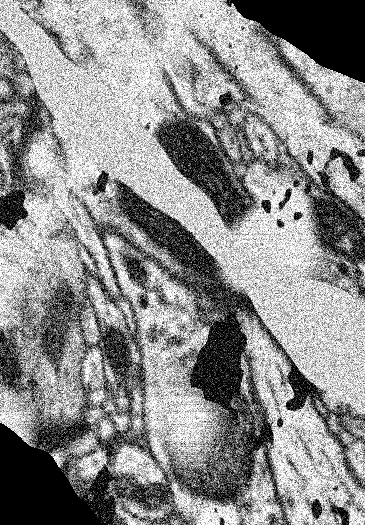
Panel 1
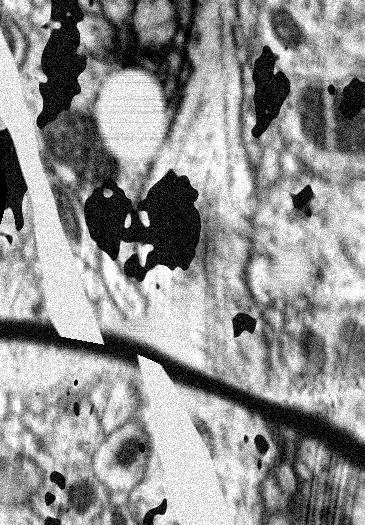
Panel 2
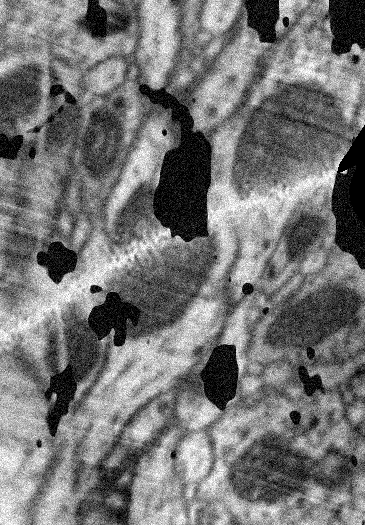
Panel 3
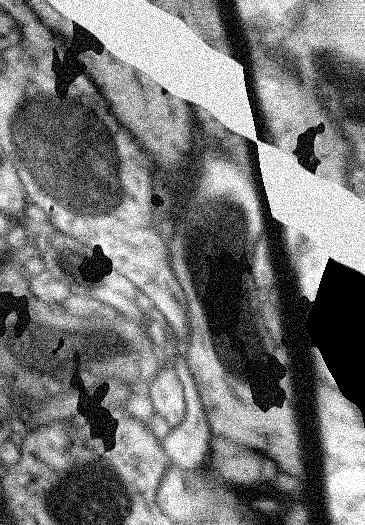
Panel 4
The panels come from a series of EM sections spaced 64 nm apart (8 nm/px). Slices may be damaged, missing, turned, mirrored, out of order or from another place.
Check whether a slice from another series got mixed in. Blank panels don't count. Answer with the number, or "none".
none

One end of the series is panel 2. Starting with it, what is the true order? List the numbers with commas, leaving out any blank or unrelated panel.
2, 3, 4, 1

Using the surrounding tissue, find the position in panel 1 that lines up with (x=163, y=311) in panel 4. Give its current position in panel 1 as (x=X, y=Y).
(x=117, y=279)

